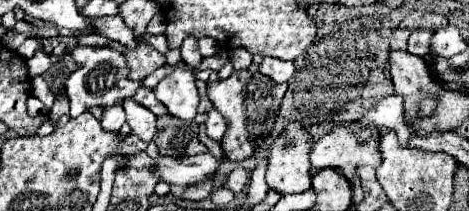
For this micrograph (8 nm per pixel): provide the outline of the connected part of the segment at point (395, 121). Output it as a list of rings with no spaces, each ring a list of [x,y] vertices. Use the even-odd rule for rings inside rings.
[[[391,95],[391,97],[385,97],[383,101],[379,101],[373,111],[363,115],[361,121],[367,121],[367,119],[371,123],[375,123],[377,127],[394,129],[398,136],[399,145],[406,147],[412,133],[403,117],[403,101],[399,101],[397,95]]]

